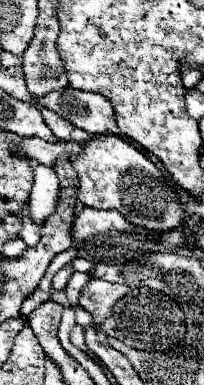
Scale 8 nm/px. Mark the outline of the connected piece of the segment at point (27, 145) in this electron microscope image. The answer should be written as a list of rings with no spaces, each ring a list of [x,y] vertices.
[[[31,137],[31,139],[25,139],[21,143],[21,147],[17,149],[19,155],[27,155],[29,159],[35,159],[43,165],[55,165],[57,157],[61,157],[61,153],[65,153],[67,157],[73,157],[77,153],[81,153],[85,145],[83,143],[77,143],[77,141],[45,141],[45,139],[39,139],[39,137]]]

